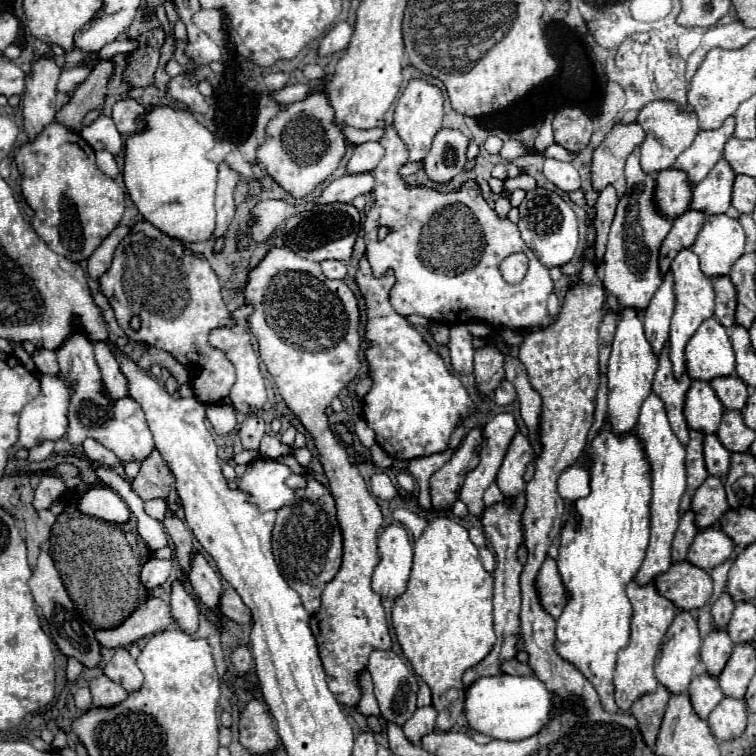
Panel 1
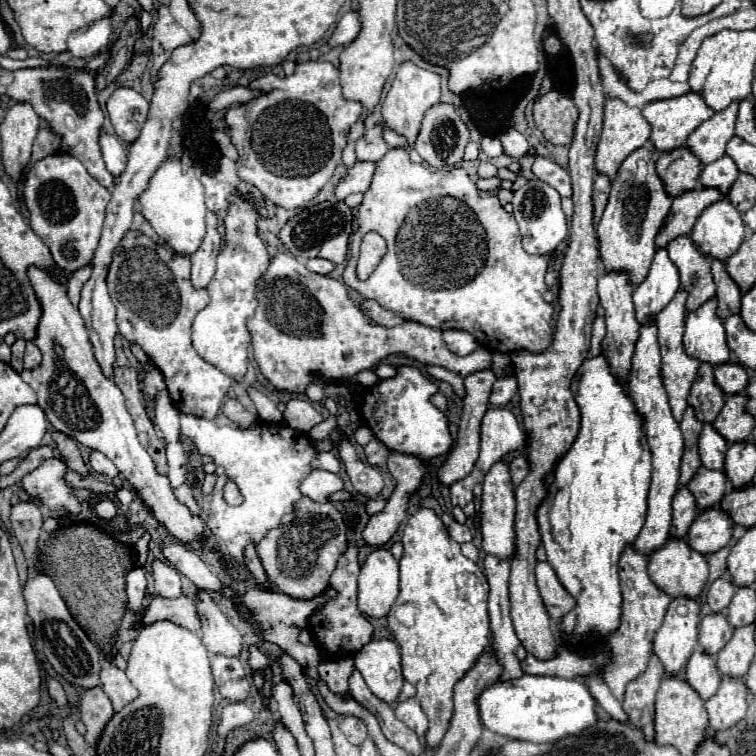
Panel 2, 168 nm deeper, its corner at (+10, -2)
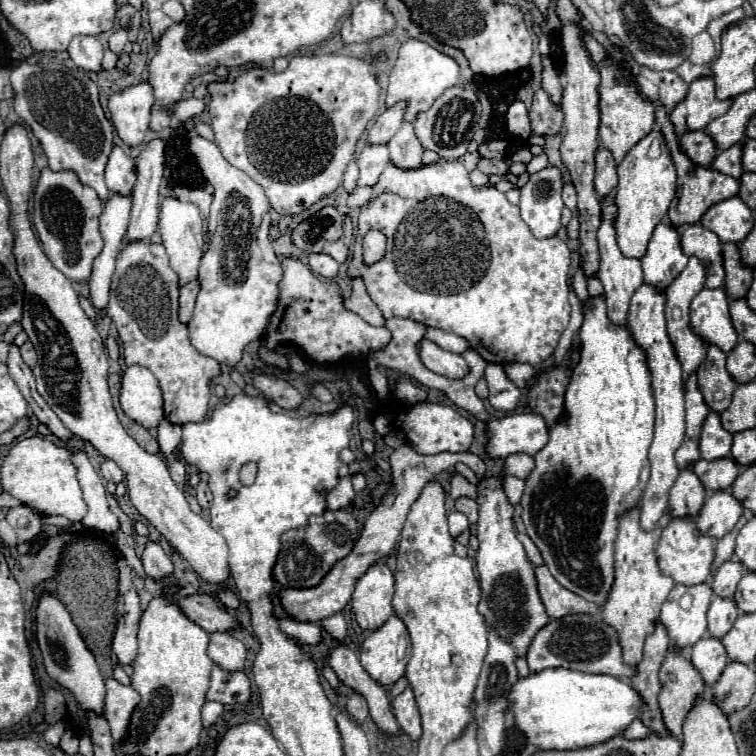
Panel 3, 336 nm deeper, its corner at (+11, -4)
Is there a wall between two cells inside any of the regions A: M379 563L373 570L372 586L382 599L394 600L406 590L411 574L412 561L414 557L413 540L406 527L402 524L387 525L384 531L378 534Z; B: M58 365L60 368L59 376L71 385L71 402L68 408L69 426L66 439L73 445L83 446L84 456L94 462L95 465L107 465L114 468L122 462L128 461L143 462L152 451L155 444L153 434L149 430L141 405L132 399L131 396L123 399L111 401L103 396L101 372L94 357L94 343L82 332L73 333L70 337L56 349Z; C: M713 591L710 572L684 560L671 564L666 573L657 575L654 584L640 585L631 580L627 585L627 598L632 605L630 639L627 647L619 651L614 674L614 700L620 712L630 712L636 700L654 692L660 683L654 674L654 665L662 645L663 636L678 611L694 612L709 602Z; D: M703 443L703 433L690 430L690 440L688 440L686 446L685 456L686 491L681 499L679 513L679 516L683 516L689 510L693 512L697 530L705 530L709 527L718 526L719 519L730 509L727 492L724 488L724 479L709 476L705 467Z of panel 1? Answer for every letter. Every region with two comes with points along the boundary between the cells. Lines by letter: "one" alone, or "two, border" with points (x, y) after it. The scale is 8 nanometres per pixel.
A: one
B: two, border (82, 444), (88, 437), (94, 438), (108, 448), (120, 462)
C: two, border (654, 584), (653, 586), (657, 592), (667, 598), (678, 610)
D: two, border (708, 475), (694, 491), (689, 504), (690, 509)

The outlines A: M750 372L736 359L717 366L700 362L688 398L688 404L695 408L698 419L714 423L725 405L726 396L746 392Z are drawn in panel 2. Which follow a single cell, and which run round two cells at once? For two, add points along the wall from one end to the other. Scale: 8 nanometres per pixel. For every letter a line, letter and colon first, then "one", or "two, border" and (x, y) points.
A: two, border (714, 366), (714, 381), (724, 392), (725, 396)

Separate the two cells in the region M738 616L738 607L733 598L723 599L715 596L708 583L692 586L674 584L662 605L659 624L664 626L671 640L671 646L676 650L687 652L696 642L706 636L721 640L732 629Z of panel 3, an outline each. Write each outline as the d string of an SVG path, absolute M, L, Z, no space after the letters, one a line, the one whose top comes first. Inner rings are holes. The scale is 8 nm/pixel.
M708 583L692 586L674 584L668 598L665 599L665 603L662 605L659 620L659 624L664 626L673 648L687 652L700 639L709 636L707 612L713 596L715 596L715 593L712 592L712 588Z
M713 596L707 612L707 627L709 636L721 640L734 625L739 616L738 607L733 598L723 599Z

